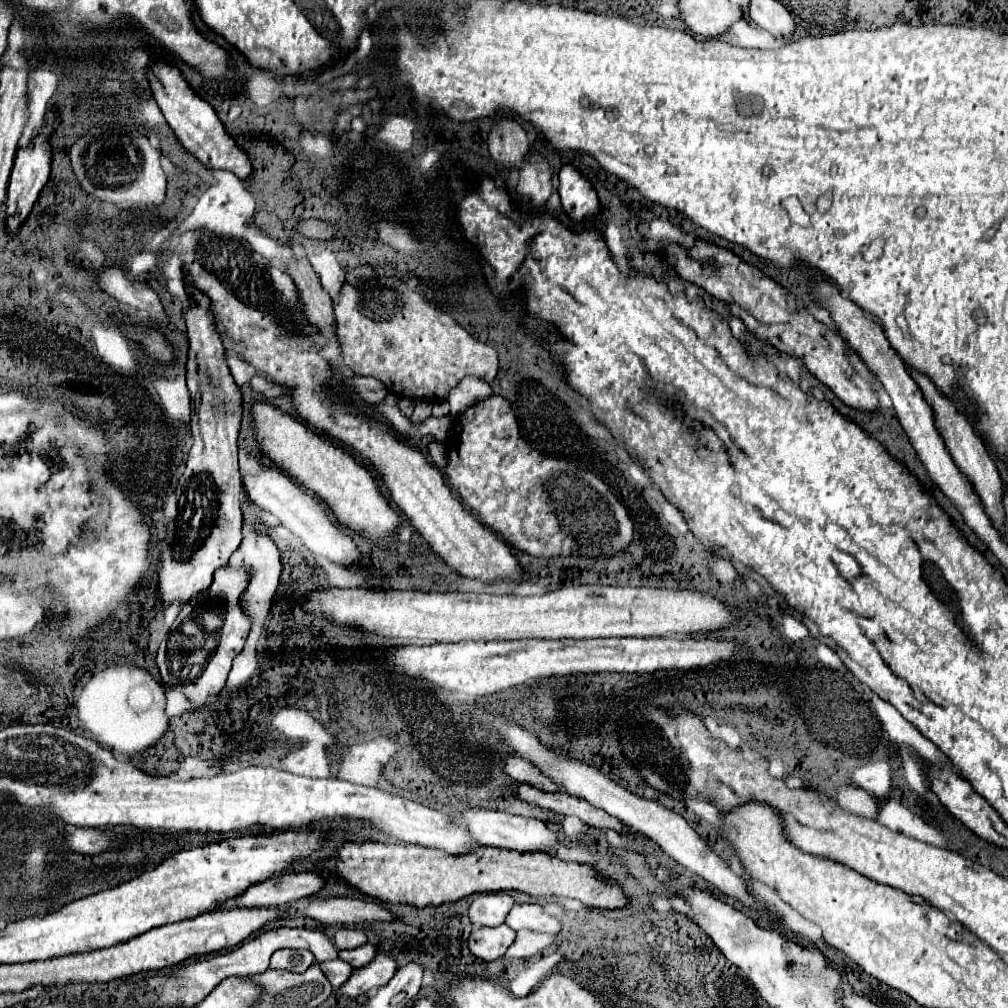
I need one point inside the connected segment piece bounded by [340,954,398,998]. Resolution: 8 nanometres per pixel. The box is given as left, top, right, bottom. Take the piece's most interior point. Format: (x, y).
(379, 971)

